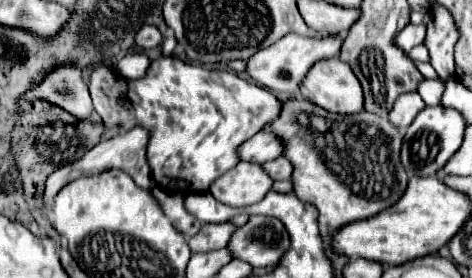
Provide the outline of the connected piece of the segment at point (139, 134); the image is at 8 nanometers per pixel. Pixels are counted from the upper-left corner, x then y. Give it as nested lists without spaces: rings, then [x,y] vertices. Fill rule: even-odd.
[[[130,128],[130,132],[120,132],[118,136],[110,138],[110,140],[102,140],[100,144],[96,144],[90,152],[86,152],[86,156],[82,156],[78,162],[74,164],[68,164],[68,166],[62,166],[58,168],[54,174],[50,174],[50,178],[46,180],[46,190],[44,190],[44,198],[46,202],[50,204],[50,200],[54,200],[54,196],[58,194],[60,188],[64,188],[68,182],[76,180],[76,178],[82,178],[82,176],[96,176],[104,170],[110,170],[110,168],[122,168],[124,172],[128,172],[134,182],[138,182],[138,186],[142,188],[152,188],[154,186],[154,180],[150,176],[150,166],[146,162],[146,144],[148,144],[148,136],[150,132],[146,132],[146,128]]]

